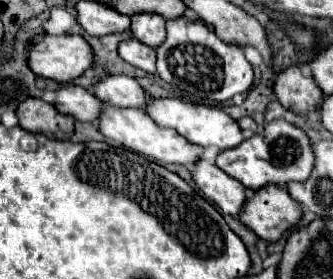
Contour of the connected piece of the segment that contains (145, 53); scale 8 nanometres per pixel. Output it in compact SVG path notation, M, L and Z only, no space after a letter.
M136 38L124 40L118 48L118 54L132 66L148 72L148 74L156 74L156 50L148 48L146 44L140 44Z

